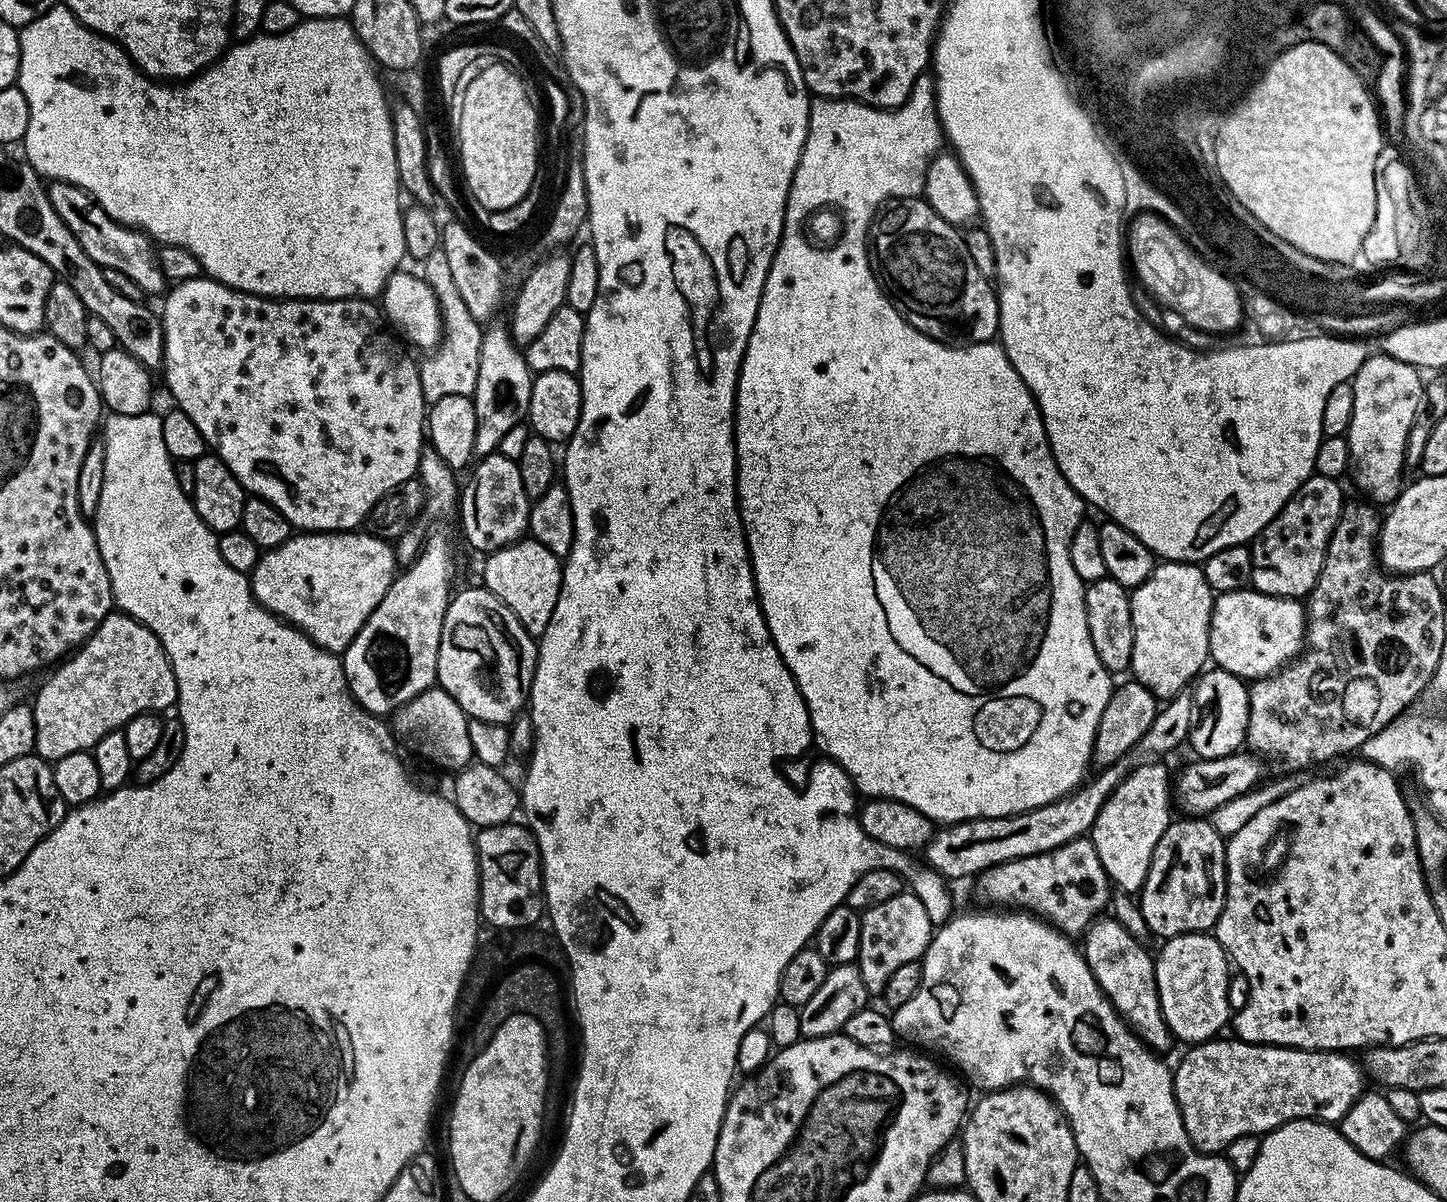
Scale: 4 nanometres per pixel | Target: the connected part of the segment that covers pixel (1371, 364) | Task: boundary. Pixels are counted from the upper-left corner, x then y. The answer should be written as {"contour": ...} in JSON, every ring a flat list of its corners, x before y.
{"contour":[[1378,352,1368,357,1351,380,1354,413,1345,436,1350,446,1351,462,1359,488,1377,505,1390,506,1404,486,1405,446,1415,411,1424,393,1419,369]]}

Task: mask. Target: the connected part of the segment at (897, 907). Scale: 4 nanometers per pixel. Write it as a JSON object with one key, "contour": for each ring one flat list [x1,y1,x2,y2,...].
{"contour":[[911,890,900,892,887,902,861,912,860,925,862,938,858,938,858,954,854,963,862,974,862,982,866,982,869,997,876,998,886,990,886,982,890,982,898,966,906,966,906,962,923,957,934,935,934,926,930,922,930,914,926,914,926,906,922,906]]}

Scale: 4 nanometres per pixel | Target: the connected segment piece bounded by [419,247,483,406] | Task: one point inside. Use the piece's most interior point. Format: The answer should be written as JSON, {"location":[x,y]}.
{"location":[451,370]}

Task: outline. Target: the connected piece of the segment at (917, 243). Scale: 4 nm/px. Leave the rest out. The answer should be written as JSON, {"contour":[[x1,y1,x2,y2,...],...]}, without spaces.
{"contour":[[899,196,880,205,870,229,870,256,875,271,889,300,922,334,941,344,963,346,986,344,997,339,1000,330,1000,301,993,281,974,266,970,250,966,250,961,229,947,224,920,196]]}

